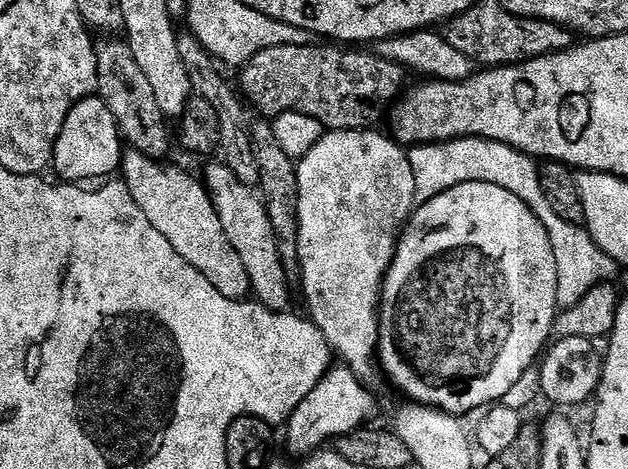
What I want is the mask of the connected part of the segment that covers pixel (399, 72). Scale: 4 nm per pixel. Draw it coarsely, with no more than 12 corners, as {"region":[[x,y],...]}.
{"region":[[330,42],[272,46],[240,69],[266,118],[373,129],[408,72]]}

